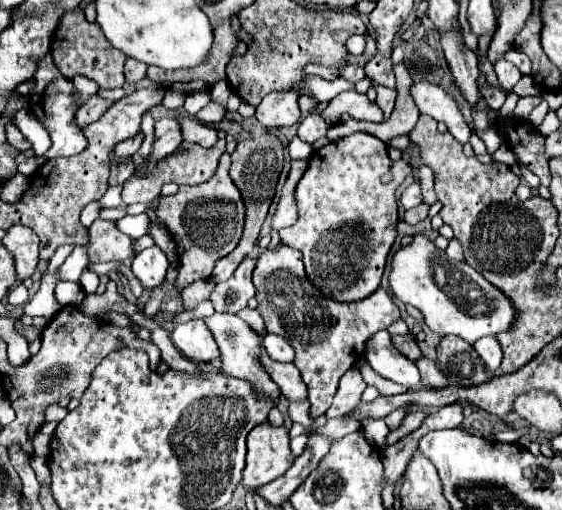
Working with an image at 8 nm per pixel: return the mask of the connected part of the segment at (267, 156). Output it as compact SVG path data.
M266 132L258 138L240 140L236 150L231 154L231 160L230 177L234 180L234 184L238 186L238 190L242 192L242 198L246 202L246 226L244 226L242 242L236 246L236 250L230 252L226 258L220 258L216 262L216 268L214 268L214 274L212 274L214 282L228 280L234 274L234 270L240 266L240 262L254 250L260 228L262 228L266 214L268 214L268 208L272 204L272 196L274 196L274 190L276 190L276 184L278 184L278 176L280 176L282 166L284 166L284 146L274 132Z

